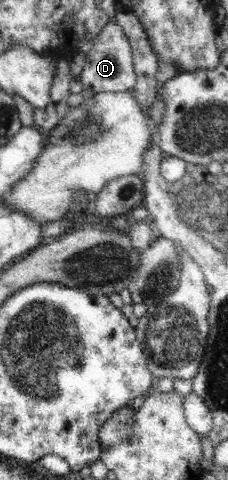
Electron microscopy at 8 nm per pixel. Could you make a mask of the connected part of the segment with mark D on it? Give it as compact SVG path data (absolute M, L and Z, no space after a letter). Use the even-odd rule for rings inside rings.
M109 20L95 37L92 48L87 52L79 79L85 91L91 91L95 95L99 92L127 91L135 87L137 74L134 70L131 42L117 20Z

